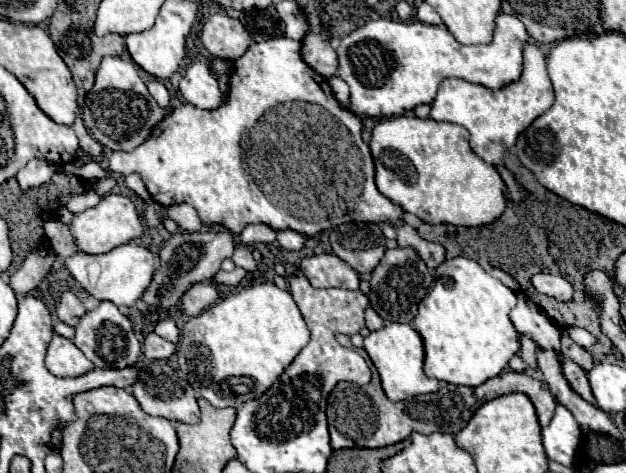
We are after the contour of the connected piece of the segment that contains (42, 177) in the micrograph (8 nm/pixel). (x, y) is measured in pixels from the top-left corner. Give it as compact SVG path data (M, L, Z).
M31 160L23 170L17 172L17 182L21 188L37 188L41 184L47 184L49 178L55 174L55 166L41 162L41 160Z

